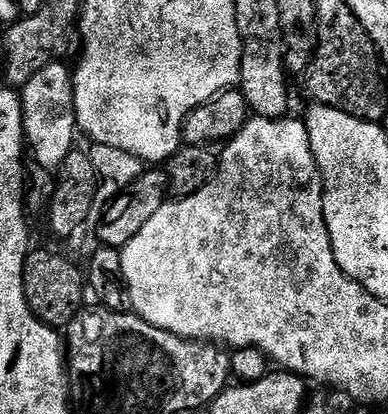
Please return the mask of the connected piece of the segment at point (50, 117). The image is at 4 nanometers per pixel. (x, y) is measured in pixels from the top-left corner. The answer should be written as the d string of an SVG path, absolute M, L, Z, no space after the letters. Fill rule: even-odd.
M63 62L48 63L30 81L20 95L20 104L24 109L24 137L30 148L30 155L44 171L59 172L66 157L77 146L78 124L76 122L76 102L72 87L73 72L63 67Z

